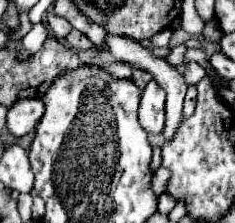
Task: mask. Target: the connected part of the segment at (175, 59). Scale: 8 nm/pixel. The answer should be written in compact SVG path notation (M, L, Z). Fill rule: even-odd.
M178 45L174 49L170 49L170 53L164 57L172 67L180 69L184 65L184 53L186 53L186 47L184 45Z

